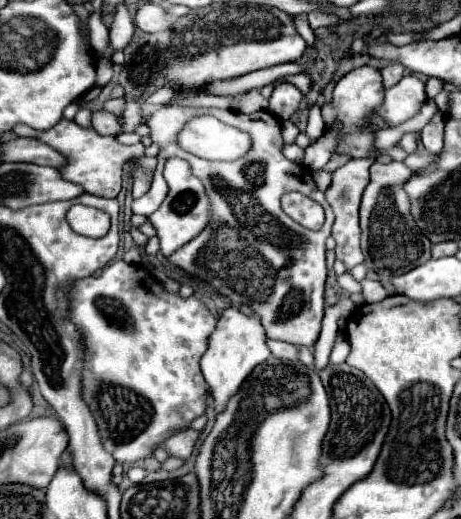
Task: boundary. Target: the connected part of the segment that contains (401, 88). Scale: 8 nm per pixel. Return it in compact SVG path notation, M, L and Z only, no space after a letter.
M406 74L394 88L386 90L386 98L376 114L382 116L390 126L398 126L418 114L424 102L424 82L414 74Z

